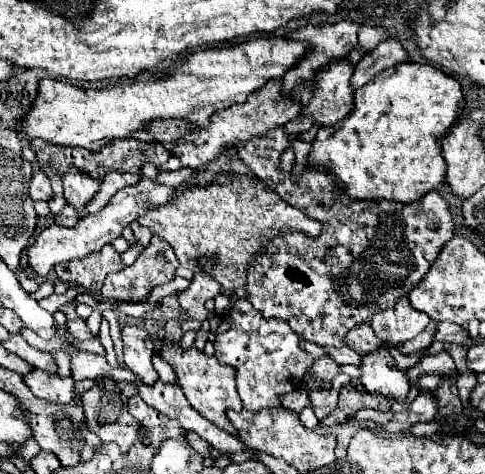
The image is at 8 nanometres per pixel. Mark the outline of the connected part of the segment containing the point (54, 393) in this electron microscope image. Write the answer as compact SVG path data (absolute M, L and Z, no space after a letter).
M34 369L24 377L26 385L32 389L32 393L44 401L50 403L62 403L62 405L82 405L76 399L74 381L72 377L60 377L60 375L46 375L46 371Z

